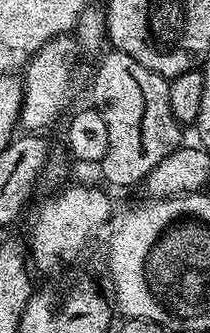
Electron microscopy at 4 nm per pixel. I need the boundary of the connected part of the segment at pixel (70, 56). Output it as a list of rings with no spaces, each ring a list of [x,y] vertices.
[[[60,36],[49,40],[30,59],[21,74],[23,103],[19,113],[19,126],[27,132],[47,132],[59,118],[59,113],[67,106],[71,93],[75,90],[75,50],[74,37]]]

